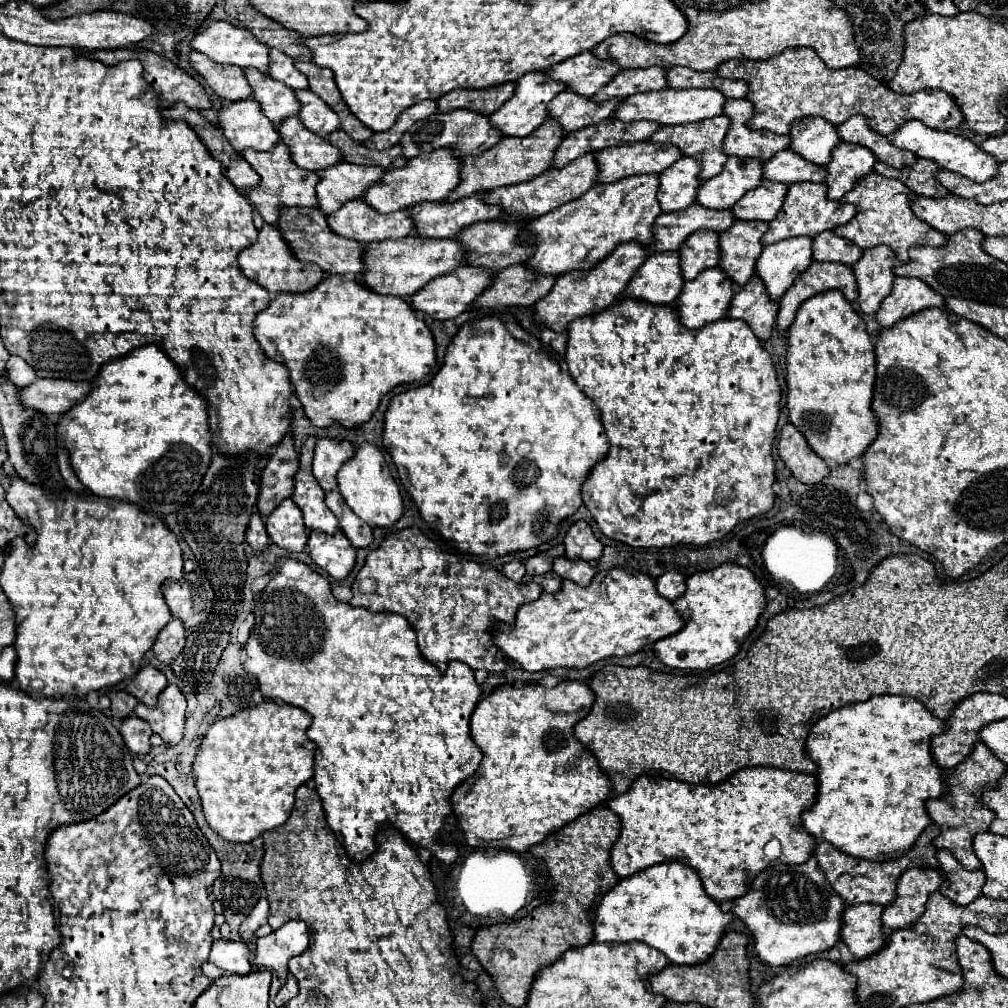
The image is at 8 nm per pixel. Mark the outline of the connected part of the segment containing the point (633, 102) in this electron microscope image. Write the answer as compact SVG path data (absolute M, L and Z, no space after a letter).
M663 88L659 92L647 92L647 94L635 94L631 98L625 98L613 118L623 122L635 122L635 120L653 120L659 124L687 124L687 122L699 122L713 116L723 114L727 98L715 90L715 88L689 88L689 90L675 90L675 88Z

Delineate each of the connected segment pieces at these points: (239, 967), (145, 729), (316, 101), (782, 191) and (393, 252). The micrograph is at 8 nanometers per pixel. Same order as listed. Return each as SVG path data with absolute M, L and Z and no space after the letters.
M215 940L211 946L209 962L219 966L227 974L249 974L251 962L249 962L249 948L245 942L237 940Z
M127 718L121 722L121 728L119 728L127 748L135 754L147 754L151 744L149 744L149 736L153 734L151 732L151 726L147 726L147 722L141 722L141 718Z
M295 90L295 96L303 104L299 118L311 132L327 138L327 134L339 128L337 114L319 96L311 94L311 90Z
M763 180L759 188L753 188L751 192L747 192L733 206L733 214L739 220L765 220L765 222L771 222L771 218L775 218L777 210L781 208L785 194L787 194L785 184Z
M405 236L399 240L383 240L365 244L367 266L359 276L359 282L371 286L371 290L379 294L393 294L399 298L409 298L419 292L427 282L439 278L439 274L449 274L463 266L463 250L459 250L459 242L455 238L419 238Z

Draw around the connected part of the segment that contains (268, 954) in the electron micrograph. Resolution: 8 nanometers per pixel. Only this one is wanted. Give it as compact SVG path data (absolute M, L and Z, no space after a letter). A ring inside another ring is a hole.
M291 920L279 930L271 932L265 938L257 938L255 946L255 966L267 968L277 974L279 982L285 984L287 978L287 960L301 954L309 944L307 924L301 920Z

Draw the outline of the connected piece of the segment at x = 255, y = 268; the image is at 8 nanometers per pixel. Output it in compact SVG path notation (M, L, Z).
M265 224L259 230L255 244L241 250L239 266L241 266L243 274L247 274L247 278L255 280L259 286L263 286L269 292L311 290L315 286L315 282L319 282L319 278L323 278L323 272L319 270L319 266L315 266L313 262L309 264L309 262L301 262L299 258L295 258L295 254L287 246L287 240L283 240L283 234L279 234L277 226L271 226L271 224Z

